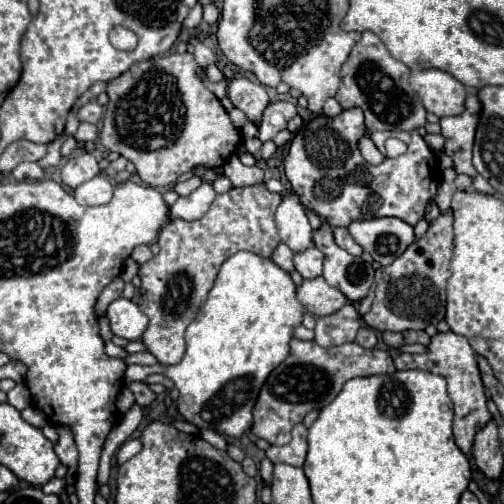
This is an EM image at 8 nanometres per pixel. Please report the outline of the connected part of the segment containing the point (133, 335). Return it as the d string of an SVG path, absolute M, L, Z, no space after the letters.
M114 300L108 306L106 316L110 318L110 328L116 336L126 340L142 340L142 334L148 326L148 316L132 300Z

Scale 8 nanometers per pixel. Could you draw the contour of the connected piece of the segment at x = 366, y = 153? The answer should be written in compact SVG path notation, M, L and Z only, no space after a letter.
M362 138L360 140L360 152L362 152L362 156L370 162L370 164L380 164L384 158L382 158L382 154L376 150L376 146L368 140L368 138Z

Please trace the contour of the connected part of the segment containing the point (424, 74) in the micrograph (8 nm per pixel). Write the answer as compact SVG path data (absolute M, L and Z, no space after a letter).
M430 68L410 74L410 86L420 96L424 108L436 116L456 116L464 112L466 86L448 72Z

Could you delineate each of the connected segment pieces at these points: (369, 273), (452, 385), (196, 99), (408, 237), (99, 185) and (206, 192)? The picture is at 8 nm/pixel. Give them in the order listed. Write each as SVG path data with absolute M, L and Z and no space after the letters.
M322 222L322 228L314 232L314 244L324 254L324 280L340 290L348 300L358 302L362 300L372 284L374 268L364 264L360 258L348 254L346 250L338 248L332 238L332 228Z
M440 332L432 338L432 342L428 344L428 352L424 354L400 354L394 360L398 370L410 370L410 368L420 368L420 370L428 370L432 374L440 374L446 378L448 382L448 396L454 404L454 438L456 444L460 446L460 450L464 454L470 452L472 442L474 442L474 434L486 424L490 422L490 412L486 408L486 396L484 396L484 386L480 380L480 372L478 372L478 362L476 362L476 354L470 346L470 342L454 332Z
M190 52L168 54L134 64L106 88L108 104L100 142L134 162L144 184L174 186L178 176L194 168L220 168L236 154L242 132L236 130L220 100L202 84Z
M400 218L352 222L348 232L362 246L362 250L382 266L392 264L414 242L414 228Z
M98 174L96 178L92 178L92 180L84 182L82 186L78 186L74 190L74 198L82 206L100 206L100 204L108 204L112 200L112 192L114 192L112 180Z
M202 182L202 186L198 190L194 190L190 196L186 198L178 198L174 202L174 206L170 208L170 218L180 218L180 220L198 220L202 218L210 204L214 202L216 192L208 182Z

